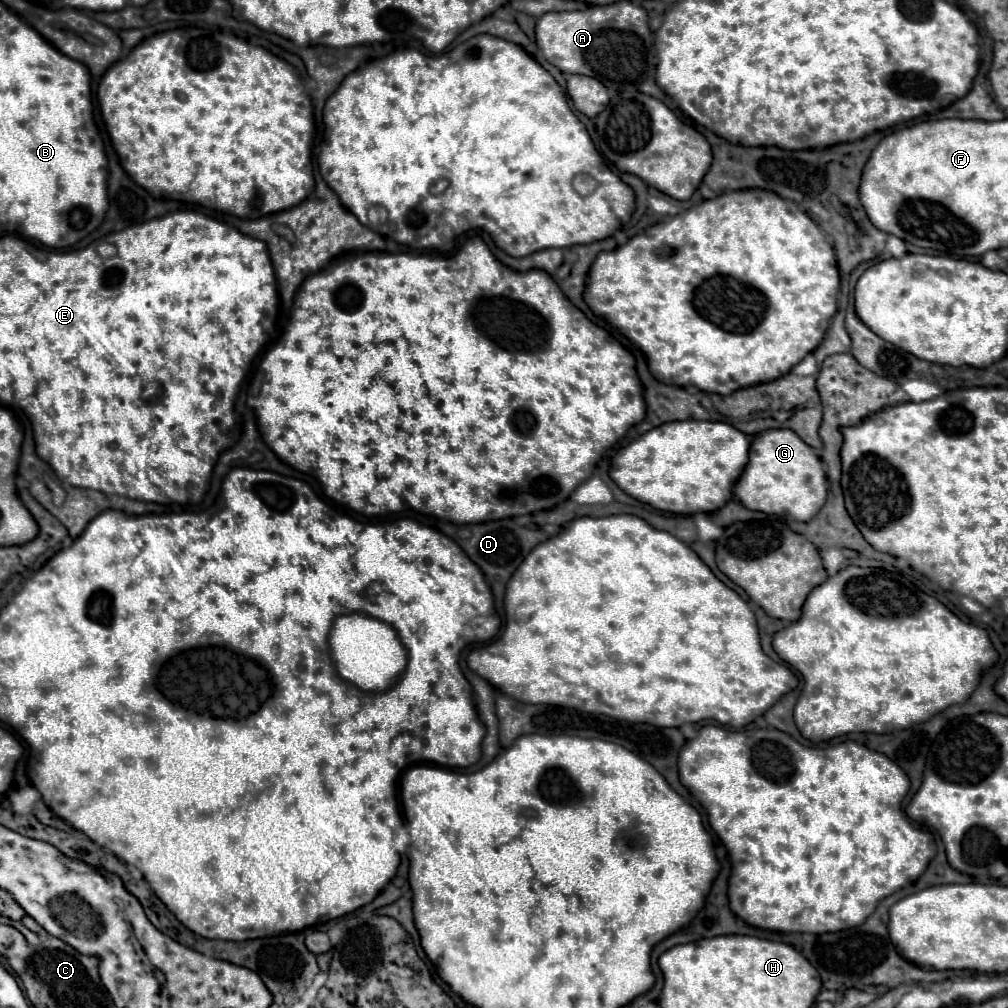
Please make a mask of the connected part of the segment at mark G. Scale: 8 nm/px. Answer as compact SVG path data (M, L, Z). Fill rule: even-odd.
M771 428L753 436L749 448L749 462L743 474L735 480L733 492L749 510L765 514L791 516L795 520L811 520L827 498L827 480L821 462L811 446L807 446L793 430Z

